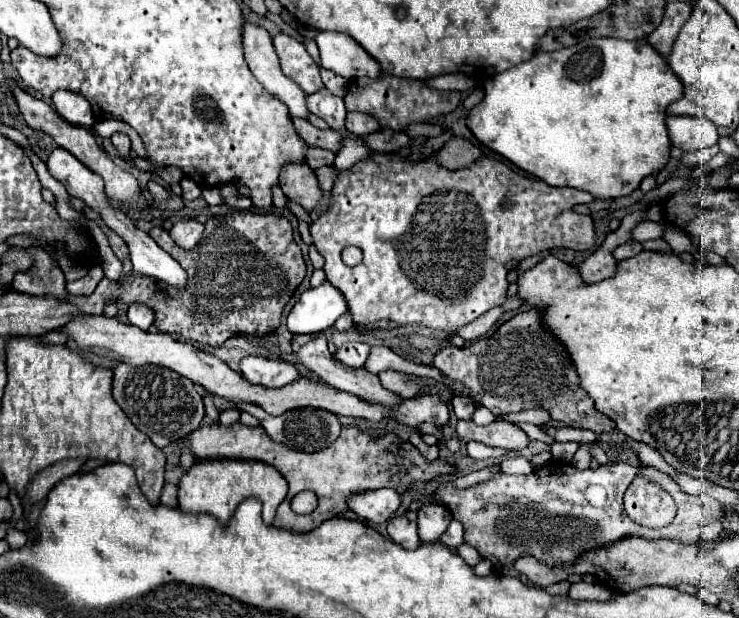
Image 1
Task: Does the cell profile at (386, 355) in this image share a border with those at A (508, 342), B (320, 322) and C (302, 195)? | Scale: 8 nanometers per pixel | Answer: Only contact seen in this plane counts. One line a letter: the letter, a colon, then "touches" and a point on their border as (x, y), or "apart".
A: touches (454, 379)
B: apart
C: apart

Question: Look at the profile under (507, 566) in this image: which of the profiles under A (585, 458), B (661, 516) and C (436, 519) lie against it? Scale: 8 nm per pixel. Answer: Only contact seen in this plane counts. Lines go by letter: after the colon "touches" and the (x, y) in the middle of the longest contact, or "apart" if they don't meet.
A: touches (578, 468)
B: touches (662, 487)
C: touches (448, 510)

